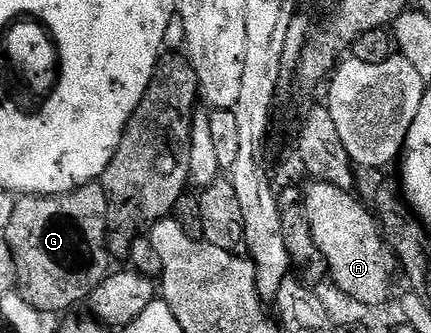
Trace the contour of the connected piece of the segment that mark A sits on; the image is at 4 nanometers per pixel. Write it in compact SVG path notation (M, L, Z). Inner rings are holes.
M310 182L310 187L304 188L305 208L307 209L307 221L311 225L311 237L315 237L316 254L326 258L329 266L328 278L332 280L339 289L356 301L364 305L379 306L391 299L389 286L393 283L393 267L395 271L395 256L385 241L385 236L378 224L375 222L375 215L368 206L365 207L354 196L354 192L344 191L336 188L335 185Z

